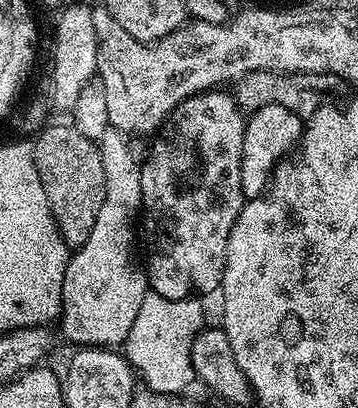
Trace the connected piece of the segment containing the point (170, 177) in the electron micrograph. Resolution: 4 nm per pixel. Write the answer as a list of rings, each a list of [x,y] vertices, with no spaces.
[[[210,90],[199,96],[187,98],[179,104],[171,117],[173,129],[169,132],[169,141],[166,144],[157,144],[149,157],[144,157],[141,164],[141,208],[143,220],[145,216],[145,240],[149,243],[149,268],[147,267],[147,284],[152,291],[158,292],[163,298],[187,299],[196,297],[203,292],[216,293],[221,286],[221,276],[225,273],[225,255],[227,242],[235,222],[239,218],[241,208],[245,205],[245,195],[241,189],[241,163],[243,162],[243,134],[247,116],[238,106],[237,101],[225,90]]]

